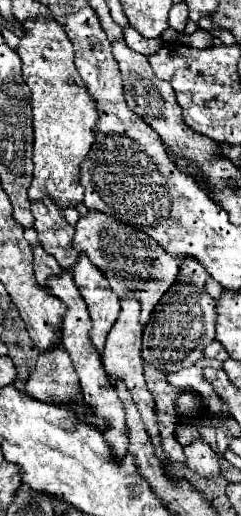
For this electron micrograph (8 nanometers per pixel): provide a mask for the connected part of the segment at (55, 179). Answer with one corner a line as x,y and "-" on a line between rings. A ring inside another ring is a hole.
38,17
38,19
26,19
22,23
24,37
20,37
20,43
16,47
16,53
20,55
24,63
24,81
28,83
32,91
32,115
34,115
34,179
28,189
28,199
42,199
50,197
54,203
58,203
60,209
74,207
82,203
84,187
80,185
80,163
90,151
94,143
94,123
98,113
94,111
94,101
90,95
86,95
86,87
82,87
82,79
74,67
74,51
70,49
70,43
66,39
66,33
52,17

